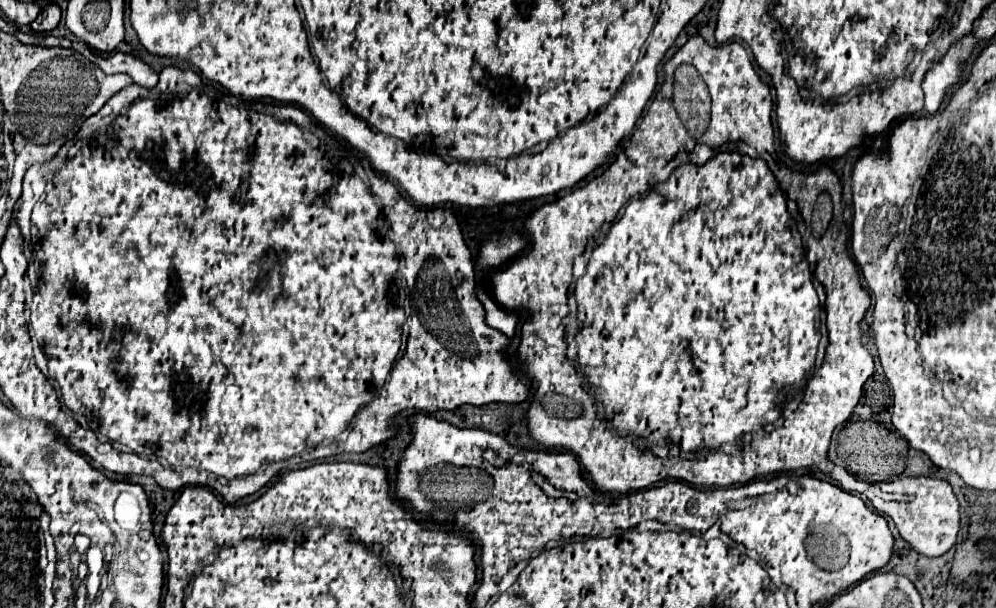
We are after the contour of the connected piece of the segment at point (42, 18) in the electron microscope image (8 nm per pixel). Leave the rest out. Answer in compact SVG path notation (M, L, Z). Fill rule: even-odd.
M47 5L47 7L39 13L39 17L31 23L31 29L33 29L35 33L47 33L47 31L51 31L51 29L57 27L59 19L61 19L61 9L59 9L57 5Z

